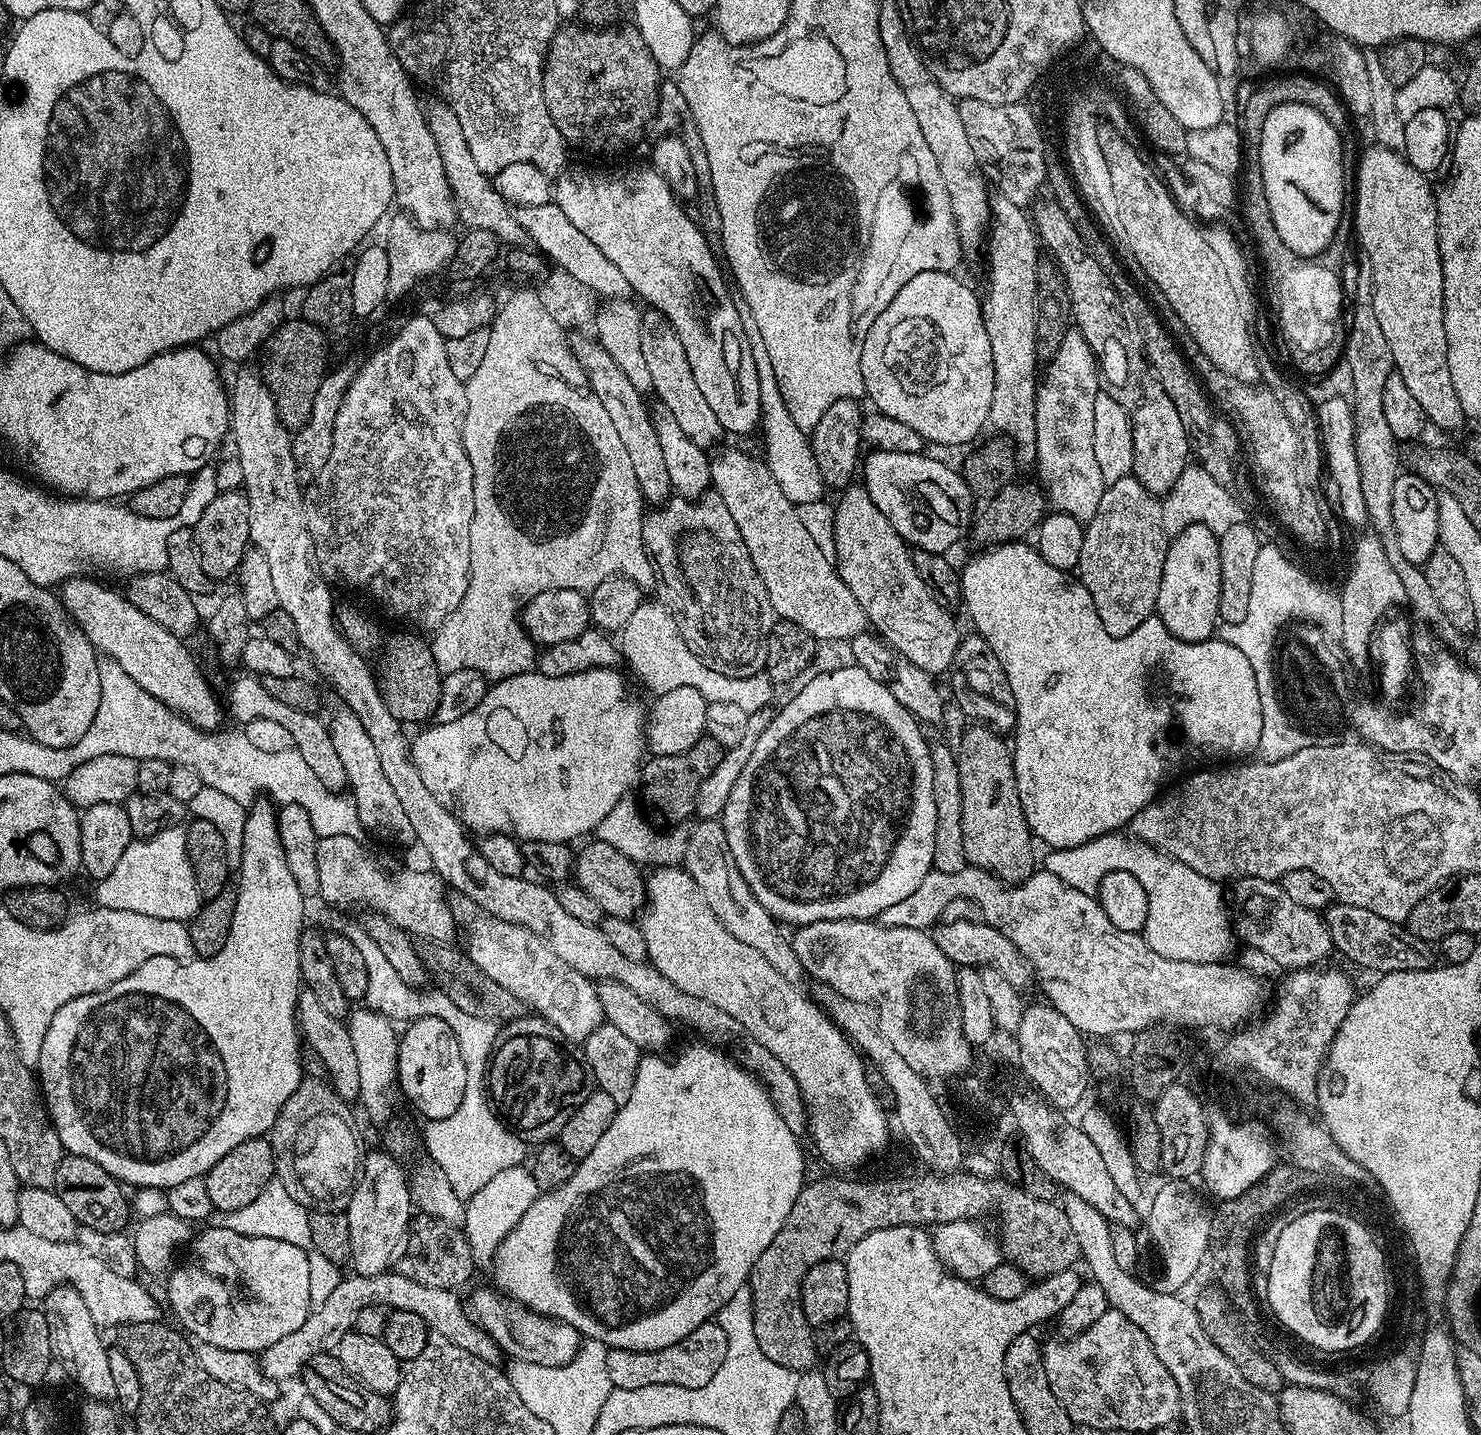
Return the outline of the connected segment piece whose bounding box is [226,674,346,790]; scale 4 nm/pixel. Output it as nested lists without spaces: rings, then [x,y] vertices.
[[[251,674],[243,675],[229,686],[229,704],[226,704],[227,711],[228,708],[232,711],[233,718],[238,722],[237,725],[243,726],[258,718],[267,718],[267,720],[280,723],[290,733],[298,754],[302,754],[302,758],[306,758],[306,766],[310,766],[316,771],[320,781],[333,790],[343,789],[346,784],[346,770],[342,770],[342,761],[338,758],[338,750],[334,750],[334,742],[328,733],[327,723],[319,715],[294,710],[294,706],[282,706],[282,702],[270,698],[261,677]]]

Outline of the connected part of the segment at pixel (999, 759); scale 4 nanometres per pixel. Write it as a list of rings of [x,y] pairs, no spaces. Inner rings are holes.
[[[977,722],[973,728],[964,732],[958,747],[958,778],[962,778],[962,846],[966,846],[966,858],[973,868],[986,870],[990,875],[1011,886],[1021,884],[1032,873],[1037,871],[1038,856],[1032,849],[1034,837],[1026,822],[1022,802],[1018,798],[1018,782],[1014,774],[1012,748],[1003,735],[994,731],[989,725]]]

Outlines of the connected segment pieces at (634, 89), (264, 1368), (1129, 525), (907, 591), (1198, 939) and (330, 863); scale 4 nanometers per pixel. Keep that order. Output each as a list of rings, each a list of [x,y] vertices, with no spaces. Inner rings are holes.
[[[565,23],[556,33],[552,44],[548,48],[548,56],[544,59],[544,97],[546,98],[546,110],[550,110],[550,118],[554,118],[554,126],[562,134],[565,145],[569,149],[577,148],[580,152],[585,152],[588,156],[616,156],[619,152],[627,150],[631,144],[636,144],[640,140],[640,135],[645,135],[646,129],[653,121],[656,107],[659,104],[660,85],[662,83],[662,69],[654,62],[646,42],[642,42],[642,34],[634,26],[620,28],[621,26],[609,26],[604,28],[591,28],[587,26],[577,26]]]
[[[389,1270],[373,1276],[345,1275],[336,1285],[334,1292],[322,1306],[318,1306],[308,1313],[306,1322],[294,1330],[294,1334],[286,1334],[274,1346],[265,1348],[258,1356],[258,1367],[265,1376],[274,1381],[285,1382],[292,1380],[303,1373],[304,1368],[314,1358],[323,1352],[335,1353],[338,1342],[348,1332],[353,1331],[359,1311],[365,1306],[381,1304],[390,1310],[410,1310],[410,1314],[418,1314],[422,1322],[428,1324],[435,1335],[454,1342],[454,1346],[462,1346],[466,1354],[474,1354],[474,1358],[482,1358],[482,1362],[499,1365],[502,1360],[500,1347],[486,1334],[472,1319],[465,1301],[459,1300],[453,1289],[434,1290],[434,1286],[421,1286],[414,1282],[414,1278],[406,1278],[402,1273]]]
[[[1129,474],[1126,478],[1118,478],[1118,482],[1107,485],[1102,494],[1102,502],[1098,502],[1098,510],[1094,518],[1087,521],[1082,538],[1082,558],[1078,569],[1078,579],[1086,590],[1090,590],[1090,598],[1094,598],[1096,616],[1102,618],[1102,626],[1106,634],[1111,636],[1129,636],[1146,618],[1153,615],[1158,602],[1158,586],[1162,582],[1162,566],[1166,562],[1168,536],[1163,528],[1162,504],[1153,496],[1142,482]]]
[[[849,486],[839,496],[840,501],[834,504],[834,563],[842,582],[858,598],[858,606],[867,614],[869,625],[892,647],[910,658],[914,666],[922,666],[922,670],[947,673],[962,639],[952,617],[955,615],[945,609],[937,593],[921,576],[912,560],[910,545],[890,526],[886,514],[870,502],[868,491],[862,486]]]
[[[1128,834],[1099,836],[1085,844],[1052,850],[1047,854],[1049,856],[1042,860],[1043,871],[1062,878],[1074,886],[1074,890],[1082,890],[1082,894],[1087,896],[1088,888],[1092,888],[1092,882],[1098,879],[1092,868],[1123,870],[1134,874],[1134,878],[1142,882],[1149,901],[1154,905],[1151,927],[1161,928],[1164,932],[1172,931],[1174,935],[1180,936],[1178,958],[1182,962],[1214,964],[1231,957],[1228,955],[1232,952],[1234,924],[1230,919],[1225,893],[1224,896],[1220,893],[1221,885],[1198,874],[1198,870],[1190,870],[1190,866],[1178,862],[1173,856],[1143,844]]]
[[[325,836],[317,843],[319,899],[324,899],[336,908],[380,912],[413,938],[452,944],[456,930],[458,934],[458,923],[452,913],[450,900],[444,897],[444,881],[432,870],[387,876],[364,846],[361,841],[345,836]]]

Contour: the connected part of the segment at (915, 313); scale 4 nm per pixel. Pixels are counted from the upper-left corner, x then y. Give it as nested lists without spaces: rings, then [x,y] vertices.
[[[926,270],[922,274],[914,274],[898,294],[894,294],[894,302],[874,318],[874,326],[866,334],[866,342],[862,342],[862,378],[864,379],[864,391],[867,399],[872,399],[875,411],[886,414],[890,418],[898,418],[898,422],[906,422],[913,430],[922,434],[925,442],[932,440],[936,444],[964,444],[972,440],[988,424],[990,414],[990,398],[994,398],[994,362],[990,350],[990,334],[986,334],[984,325],[984,309],[979,295],[976,296],[956,277],[952,272],[935,272]]]

